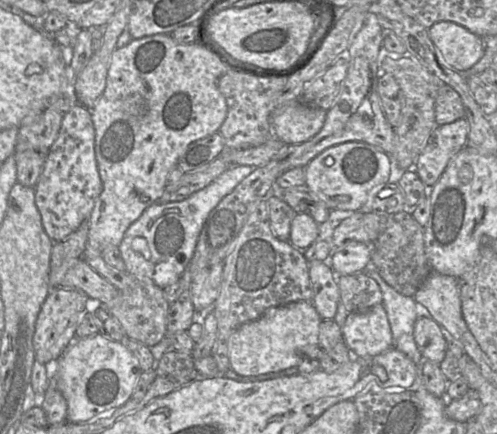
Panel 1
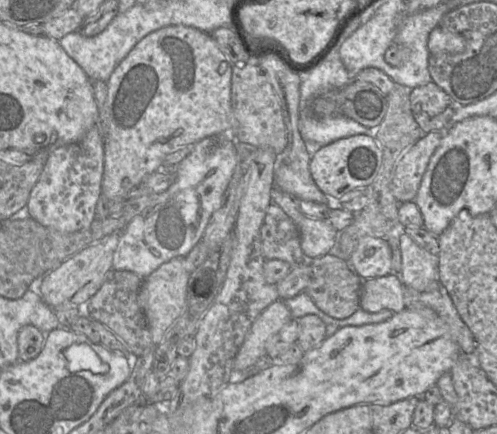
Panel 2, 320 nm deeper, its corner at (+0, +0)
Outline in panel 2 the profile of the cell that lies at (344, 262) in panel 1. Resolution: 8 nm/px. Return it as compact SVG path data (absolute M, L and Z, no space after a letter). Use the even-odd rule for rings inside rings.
M364 237L348 259L355 273L367 280L392 273L392 251L386 239Z

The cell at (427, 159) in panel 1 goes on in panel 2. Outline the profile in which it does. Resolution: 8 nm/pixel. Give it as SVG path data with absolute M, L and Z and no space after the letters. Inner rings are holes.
M443 132L424 134L398 160L391 181L391 192L398 203L413 201L431 156L440 145Z

